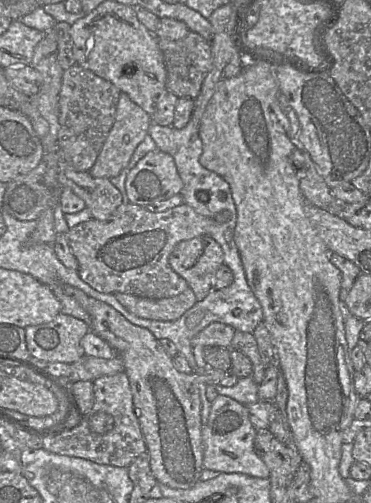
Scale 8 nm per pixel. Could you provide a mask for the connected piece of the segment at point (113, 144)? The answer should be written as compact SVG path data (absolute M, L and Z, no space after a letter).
M121 92L117 103L113 126L104 142L104 145L90 169L94 178L111 179L118 176L128 165L136 147L144 140L152 124L150 115L134 103L130 97Z

